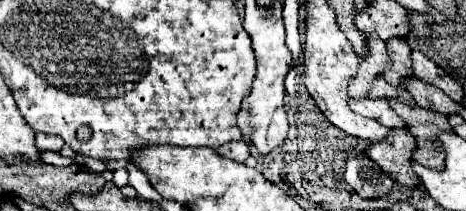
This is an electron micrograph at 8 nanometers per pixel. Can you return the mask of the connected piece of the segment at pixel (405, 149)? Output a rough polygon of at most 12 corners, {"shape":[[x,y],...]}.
{"shape":[[408,129],[372,143],[366,155],[410,189],[420,185],[412,171],[416,139]]}

